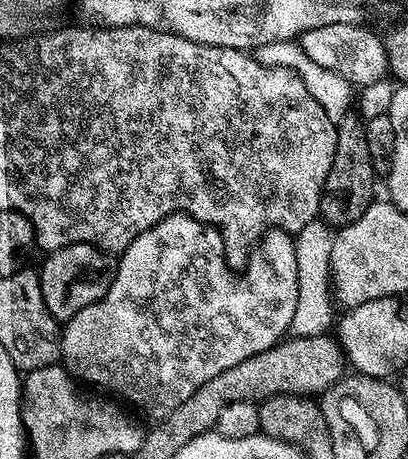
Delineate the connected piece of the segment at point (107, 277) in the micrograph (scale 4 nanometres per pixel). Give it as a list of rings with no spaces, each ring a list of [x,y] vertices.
[[[72,243],[68,247],[60,247],[53,250],[47,257],[50,258],[43,263],[42,269],[40,268],[38,273],[38,278],[40,279],[40,287],[44,295],[44,303],[51,315],[60,323],[70,321],[78,311],[84,311],[84,307],[99,301],[108,291],[108,287],[114,278],[116,265],[112,260],[111,254],[106,253],[103,249],[98,249],[95,245]]]

